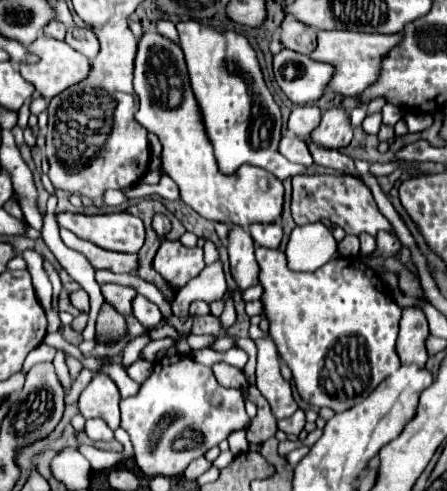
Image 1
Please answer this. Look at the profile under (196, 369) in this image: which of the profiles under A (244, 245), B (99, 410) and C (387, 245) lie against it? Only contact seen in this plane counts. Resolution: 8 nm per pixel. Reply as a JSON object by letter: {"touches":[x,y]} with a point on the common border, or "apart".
{"A":"apart","B":{"touches":[119,413]},"C":"apart"}

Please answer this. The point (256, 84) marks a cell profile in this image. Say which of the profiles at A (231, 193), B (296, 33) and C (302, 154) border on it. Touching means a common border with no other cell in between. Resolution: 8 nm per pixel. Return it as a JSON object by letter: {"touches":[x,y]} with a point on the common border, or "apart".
{"A":{"touches":[207,136]},"B":"apart","C":{"touches":[286,157]}}

